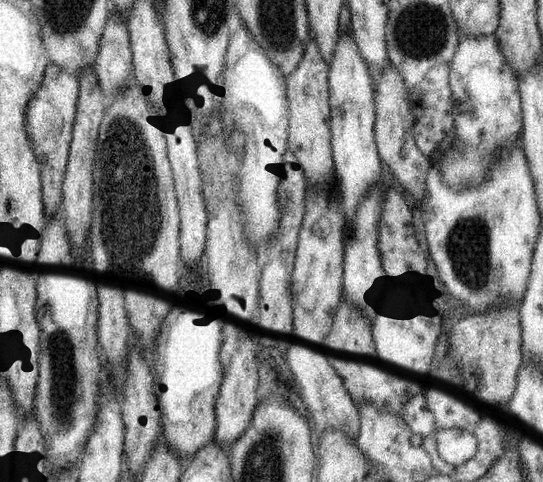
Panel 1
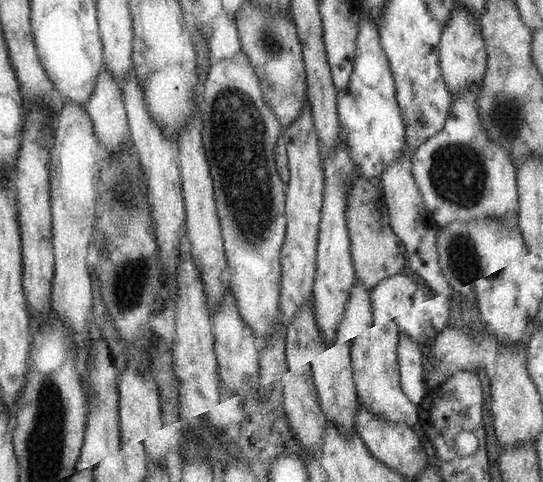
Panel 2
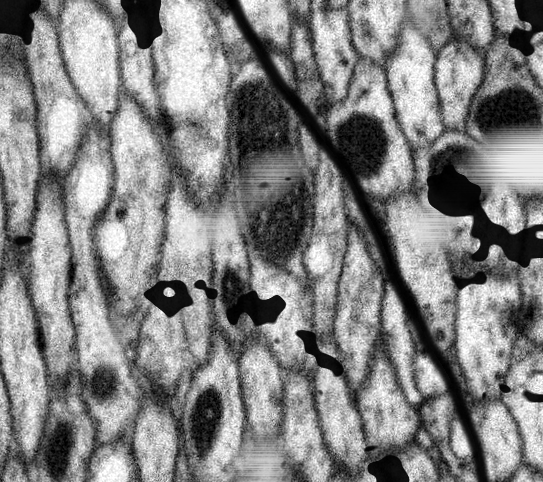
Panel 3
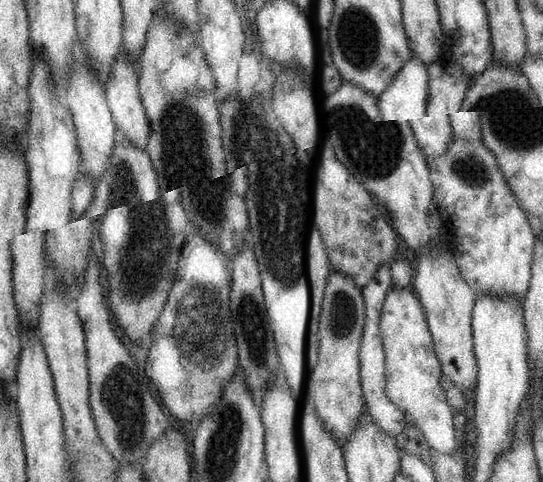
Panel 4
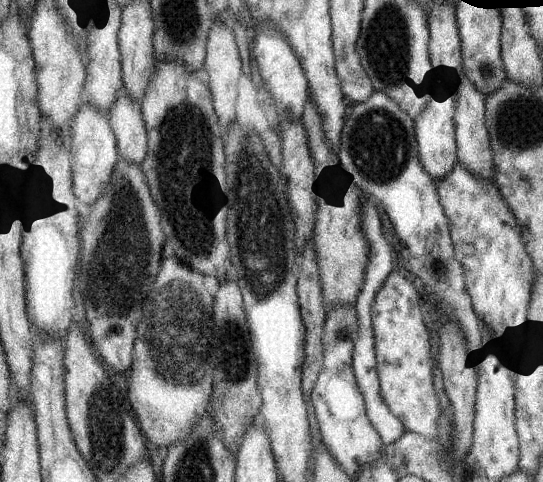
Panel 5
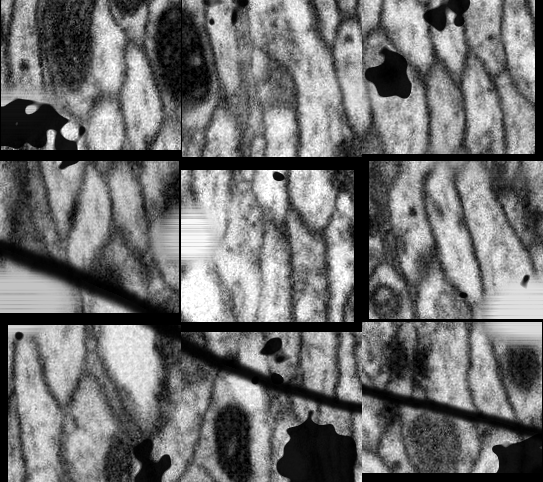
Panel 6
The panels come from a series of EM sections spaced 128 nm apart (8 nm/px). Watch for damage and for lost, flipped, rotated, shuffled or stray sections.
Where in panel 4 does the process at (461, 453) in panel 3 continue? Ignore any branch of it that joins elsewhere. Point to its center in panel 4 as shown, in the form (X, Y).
(412, 374)

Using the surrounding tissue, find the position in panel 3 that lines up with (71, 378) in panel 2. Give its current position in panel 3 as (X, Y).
(87, 371)

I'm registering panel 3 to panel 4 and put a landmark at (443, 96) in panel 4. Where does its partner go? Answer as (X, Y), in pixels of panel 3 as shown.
(451, 100)

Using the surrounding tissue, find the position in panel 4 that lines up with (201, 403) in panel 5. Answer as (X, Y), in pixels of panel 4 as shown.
(226, 400)

